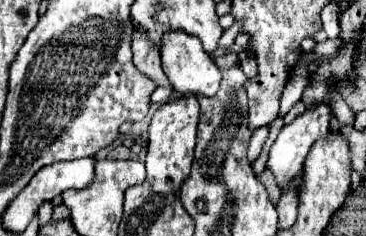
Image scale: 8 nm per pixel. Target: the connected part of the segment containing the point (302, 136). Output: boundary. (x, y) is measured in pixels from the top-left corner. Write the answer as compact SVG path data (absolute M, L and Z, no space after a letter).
M317 105L309 113L305 111L303 115L299 115L291 125L283 125L279 137L275 139L275 143L269 149L269 161L267 161L267 169L273 173L273 177L277 181L277 187L281 191L295 189L297 197L299 197L301 185L303 185L303 163L305 163L305 157L307 157L311 145L317 139L329 135L329 123L331 123L331 109L327 105Z

